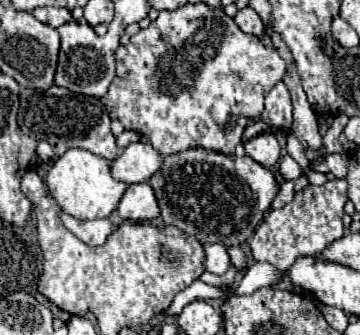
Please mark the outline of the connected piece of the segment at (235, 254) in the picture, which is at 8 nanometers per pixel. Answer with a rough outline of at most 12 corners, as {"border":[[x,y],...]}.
{"border":[[240,246],[228,248],[230,264],[248,270],[248,254]]}

